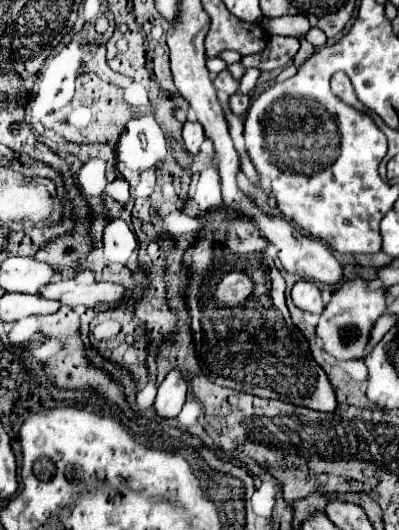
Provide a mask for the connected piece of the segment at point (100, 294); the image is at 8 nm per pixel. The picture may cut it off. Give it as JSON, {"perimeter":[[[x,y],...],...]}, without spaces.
{"perimeter":[[[53,280],[49,282],[41,292],[41,298],[49,300],[59,300],[63,306],[95,306],[97,302],[107,302],[107,304],[117,304],[127,296],[127,290],[119,284],[109,284],[109,282],[91,282],[91,284],[79,284],[77,280]]]}

